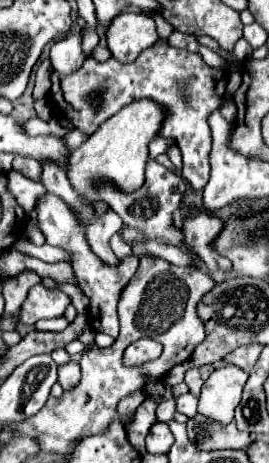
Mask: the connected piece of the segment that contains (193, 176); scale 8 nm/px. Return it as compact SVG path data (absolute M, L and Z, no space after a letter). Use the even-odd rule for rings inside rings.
M156 42L154 46L146 48L134 62L122 64L114 58L106 62L96 62L94 58L86 58L82 68L76 72L64 76L60 72L52 74L52 90L48 94L48 100L54 108L56 118L64 118L74 124L76 130L90 136L104 124L110 116L114 116L120 108L132 104L140 98L150 98L156 104L160 104L166 112L162 126L158 130L160 138L170 138L176 142L176 146L182 152L184 158L184 180L194 188L200 190L208 182L210 174L210 128L208 128L208 116L212 110L216 110L222 104L224 92L226 92L228 72L224 70L212 70L198 54L192 54L188 50L172 48L166 42ZM176 80L184 80L188 86L188 100L180 100L180 88L176 88ZM94 90L102 90L102 108L96 112L90 108L84 98L92 94Z

